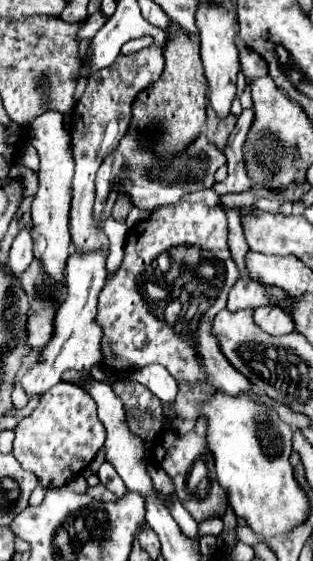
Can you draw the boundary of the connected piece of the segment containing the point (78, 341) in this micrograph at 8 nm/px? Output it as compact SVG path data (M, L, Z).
M74 251L68 257L66 267L66 299L60 305L60 311L56 311L56 335L52 337L52 343L44 347L44 355L40 355L40 363L36 367L30 367L22 377L22 387L28 395L46 393L52 385L60 381L60 375L68 369L84 371L92 369L100 361L100 339L102 331L94 323L96 317L96 305L98 305L98 293L102 289L102 283L106 281L106 253L94 251L94 253L78 253Z

